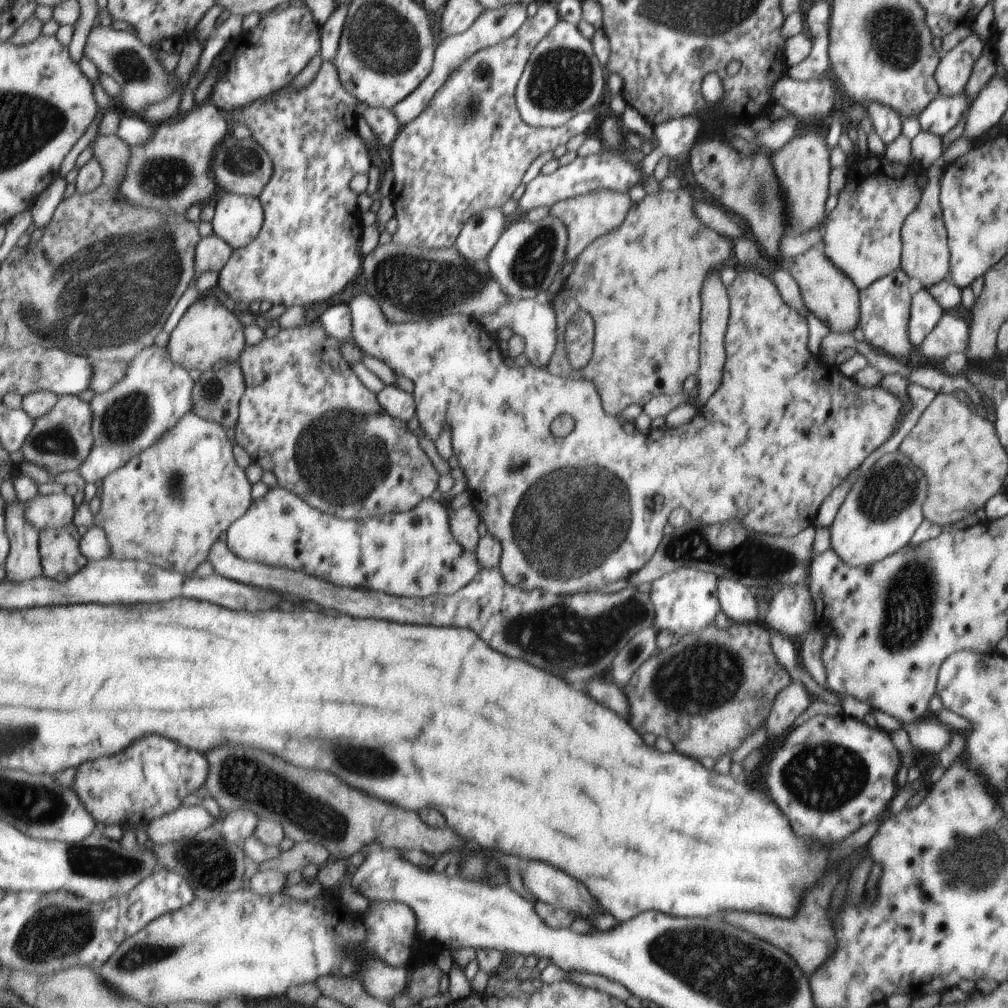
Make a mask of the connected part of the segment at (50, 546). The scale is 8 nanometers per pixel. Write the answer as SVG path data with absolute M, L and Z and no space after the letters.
M72 522L66 528L42 530L41 553L48 578L66 582L90 562L82 552L83 536L78 527L76 522Z

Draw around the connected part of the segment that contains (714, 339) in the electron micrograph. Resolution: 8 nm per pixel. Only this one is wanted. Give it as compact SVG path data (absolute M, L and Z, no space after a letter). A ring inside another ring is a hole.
M710 270L708 284L704 284L704 368L699 368L697 375L698 396L695 399L695 404L699 409L723 384L723 374L727 364L724 334L726 334L726 324L728 324L728 308L731 308L728 293L726 286L720 280L720 270Z

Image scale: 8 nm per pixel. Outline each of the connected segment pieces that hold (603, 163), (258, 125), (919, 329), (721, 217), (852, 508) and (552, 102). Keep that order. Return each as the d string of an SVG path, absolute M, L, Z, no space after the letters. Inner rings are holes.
M613 116L604 118L604 124L600 124L600 128L595 133L604 142L604 150L602 152L596 152L594 156L576 157L570 164L559 166L552 174L542 175L540 173L525 185L525 191L519 199L518 208L524 212L538 207L549 207L551 209L555 204L563 200L592 194L592 192L598 192L598 190L616 190L616 192L628 193L628 190L636 184L643 185L648 178L652 178L652 172L654 172L658 160L664 156L662 146L657 145L657 147L653 147L653 151L650 154L642 159L640 166L634 166L620 152L612 152L614 148L626 150L624 148L622 128L618 130L616 118Z
M330 60L323 64L318 78L308 88L302 88L302 90L296 90L296 88L294 90L286 90L284 88L270 96L262 97L254 101L254 104L244 106L238 112L231 114L234 124L241 123L251 129L255 139L268 150L275 164L274 178L272 178L272 182L268 184L268 188L264 190L264 194L261 196L267 212L264 230L260 233L259 238L252 242L250 246L235 250L232 258L226 264L226 268L219 273L218 284L228 292L230 298L236 300L238 305L246 307L248 304L254 304L254 302L266 302L268 300L268 302L273 304L284 304L287 308L320 306L320 304L332 302L336 296L340 296L360 276L360 268L362 268L362 258L360 258L362 224L360 224L360 204L358 204L360 195L352 190L352 180L358 174L368 174L368 170L372 168L372 158L368 154L368 146L362 142L362 138L358 134L359 114L360 100L346 88L345 84L342 84L340 70L338 70L336 62L330 62Z
M918 287L909 314L908 336L912 346L919 347L926 335L938 324L944 309L927 289Z
M693 202L693 211L708 228L715 229L717 233L731 237L734 241L749 235L746 226L737 217L723 208L717 208L706 202Z
M900 450L883 455L873 466L860 474L838 508L830 524L830 544L848 566L868 566L888 554L904 548L922 524L922 504L926 500L924 470ZM910 500L910 506L904 502Z
M559 19L548 36L536 45L526 63L522 76L515 90L515 101L522 120L533 127L558 127L579 115L584 110L590 110L604 92L604 70L594 56L592 44L580 34L580 30L570 22Z

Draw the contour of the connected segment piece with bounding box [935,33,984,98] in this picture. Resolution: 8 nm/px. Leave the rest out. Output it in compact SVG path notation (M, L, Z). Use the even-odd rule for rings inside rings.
M970 33L966 40L962 40L956 48L944 54L938 70L935 72L936 84L939 84L940 96L958 96L964 92L972 66L982 56L984 40L978 34Z

